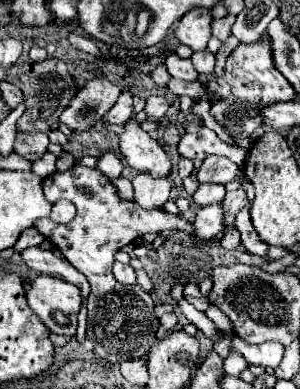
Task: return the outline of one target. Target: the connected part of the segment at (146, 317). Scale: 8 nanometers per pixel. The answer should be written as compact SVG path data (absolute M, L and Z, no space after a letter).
M74 165L68 171L52 173L50 177L44 179L42 185L44 195L50 203L68 199L78 209L78 215L68 225L58 225L52 219L38 219L34 227L48 241L52 241L60 249L60 253L80 273L86 275L90 283L86 335L94 343L94 353L108 363L122 363L134 357L148 355L148 351L156 343L156 331L158 331L158 317L154 313L154 303L150 293L142 297L144 291L140 289L140 285L130 287L114 279L112 275L114 253L147 233L160 234L176 229L192 233L194 231L192 223L184 217L170 215L164 209L146 210L136 201L120 199L110 179L98 169Z

